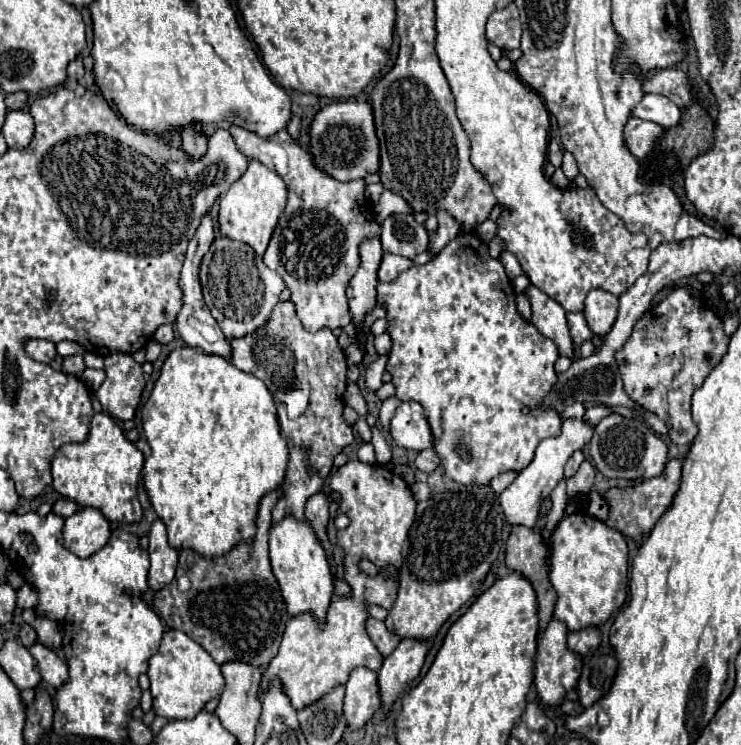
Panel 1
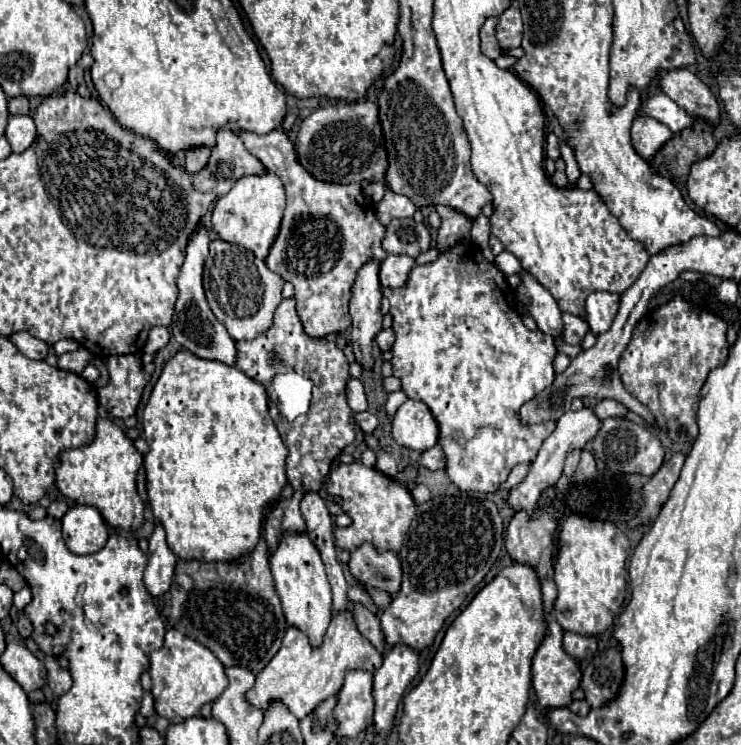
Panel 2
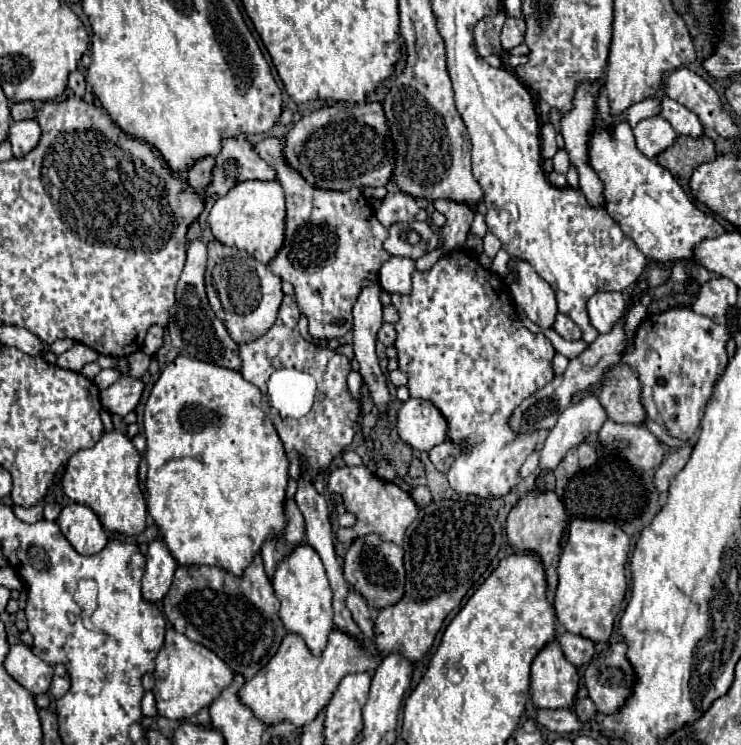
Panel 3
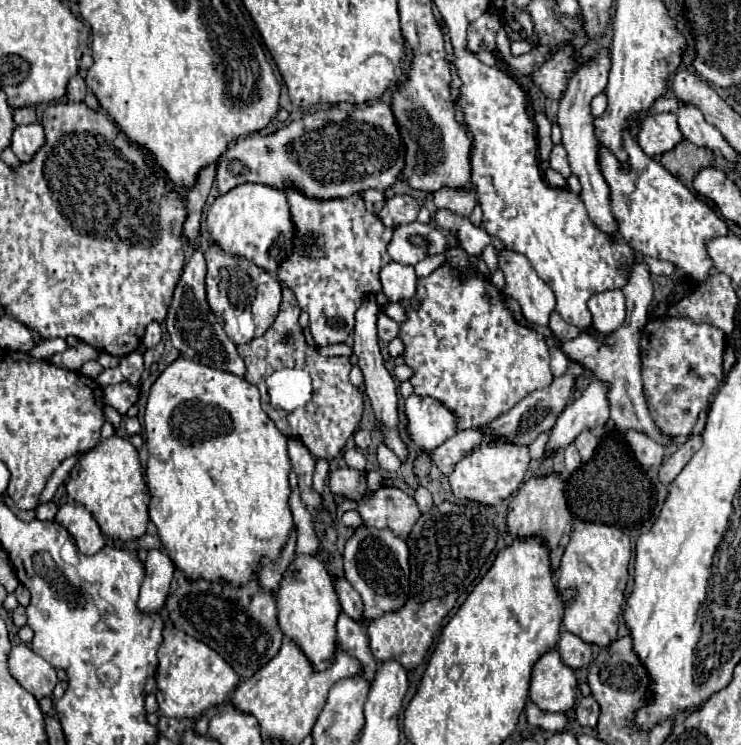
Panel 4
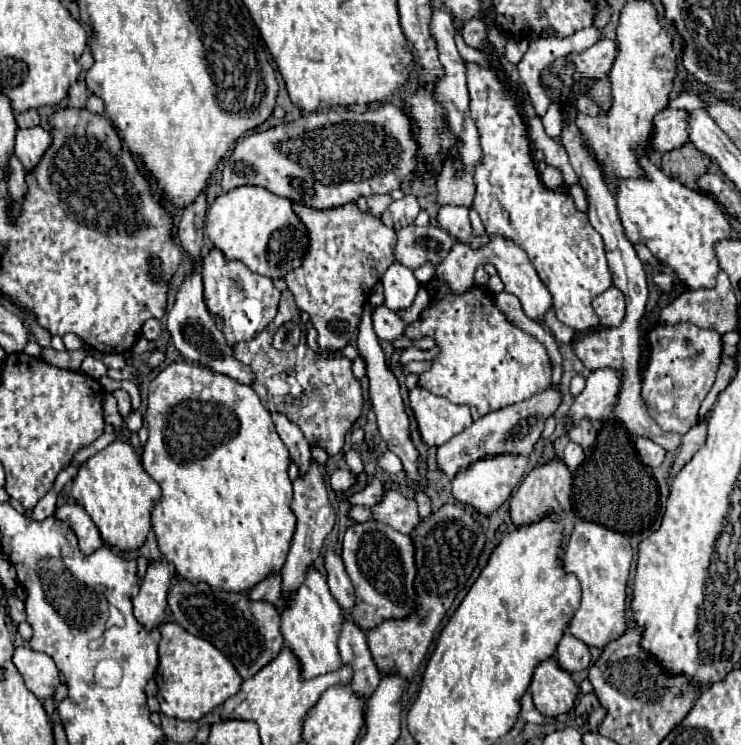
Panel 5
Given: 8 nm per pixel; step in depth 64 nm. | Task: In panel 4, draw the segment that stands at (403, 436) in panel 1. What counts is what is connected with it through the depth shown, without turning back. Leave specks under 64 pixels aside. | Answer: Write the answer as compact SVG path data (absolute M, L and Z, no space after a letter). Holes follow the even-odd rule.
M410 394L406 400L406 416L410 420L412 440L426 452L432 452L458 432L456 414L432 396Z

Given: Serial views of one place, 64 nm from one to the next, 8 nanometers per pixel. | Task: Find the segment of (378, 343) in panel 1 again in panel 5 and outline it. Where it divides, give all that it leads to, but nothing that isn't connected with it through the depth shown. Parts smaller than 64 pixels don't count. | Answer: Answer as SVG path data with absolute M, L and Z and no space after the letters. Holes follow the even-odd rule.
M386 306L374 308L372 324L374 324L374 332L380 340L396 340L396 338L404 336L404 328L406 328L406 324Z

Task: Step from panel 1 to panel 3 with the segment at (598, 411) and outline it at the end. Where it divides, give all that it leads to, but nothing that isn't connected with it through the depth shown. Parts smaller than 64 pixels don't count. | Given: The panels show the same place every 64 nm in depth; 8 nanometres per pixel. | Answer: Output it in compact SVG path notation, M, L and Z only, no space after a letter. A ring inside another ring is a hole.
M616 362L608 368L598 392L600 402L604 404L612 422L634 426L642 426L646 420L646 410L640 402L640 394L638 374L624 362Z

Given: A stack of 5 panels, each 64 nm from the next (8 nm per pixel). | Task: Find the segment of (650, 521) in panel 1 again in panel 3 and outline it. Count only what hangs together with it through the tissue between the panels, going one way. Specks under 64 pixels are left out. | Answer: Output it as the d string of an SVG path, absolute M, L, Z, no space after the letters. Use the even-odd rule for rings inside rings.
M684 446L684 448L680 448L680 450L672 452L672 454L660 464L660 468L656 470L656 476L654 476L656 488L658 488L660 492L666 492L668 486L670 486L670 482L674 480L674 476L686 466L686 462L688 462L688 458L690 458L690 454L692 454L692 448L694 448L694 446Z

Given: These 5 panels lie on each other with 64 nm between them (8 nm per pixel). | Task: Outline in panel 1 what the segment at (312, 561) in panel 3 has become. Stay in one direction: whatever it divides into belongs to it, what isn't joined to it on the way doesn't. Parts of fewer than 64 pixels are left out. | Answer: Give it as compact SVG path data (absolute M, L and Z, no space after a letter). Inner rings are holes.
M286 516L280 524L270 528L270 564L280 584L280 592L286 602L288 614L310 614L316 622L324 624L326 610L334 596L334 584L326 552L320 546L320 540L316 540L316 534L312 532L308 522L298 522L292 520L292 516Z

